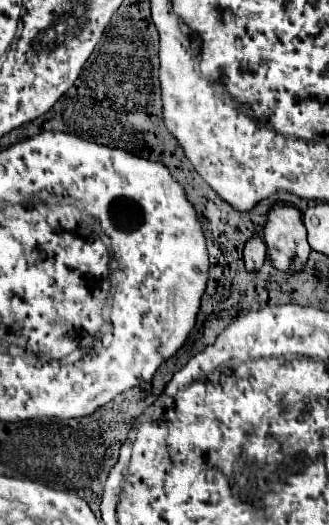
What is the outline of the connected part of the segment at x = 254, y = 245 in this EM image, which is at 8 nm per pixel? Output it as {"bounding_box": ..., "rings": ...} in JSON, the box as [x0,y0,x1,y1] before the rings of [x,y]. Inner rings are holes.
{"bounding_box":[245,235,267,273],"rings":[[[255,235],[253,239],[247,241],[245,245],[245,269],[249,273],[257,273],[261,269],[261,265],[265,263],[265,257],[267,257],[267,249],[265,249],[265,243],[259,235]]]}

